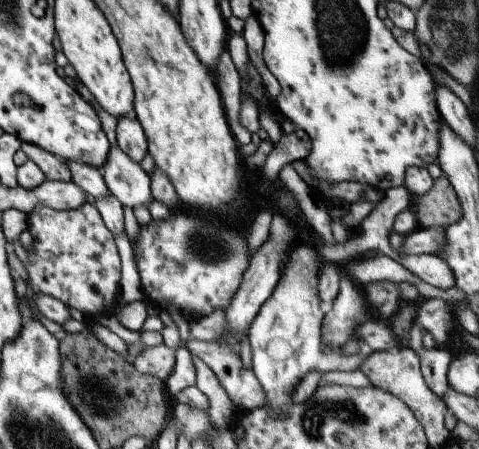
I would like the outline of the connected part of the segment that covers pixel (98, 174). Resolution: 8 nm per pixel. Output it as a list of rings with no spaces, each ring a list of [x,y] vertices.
[[[62,158],[60,160],[70,169],[71,180],[94,200],[110,195],[100,168],[85,165],[82,161],[66,161]]]

